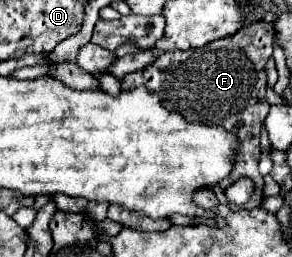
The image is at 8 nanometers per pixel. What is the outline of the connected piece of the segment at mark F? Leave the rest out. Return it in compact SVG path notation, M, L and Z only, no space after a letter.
M261 20L259 24L247 24L233 36L215 40L201 48L163 52L161 56L157 56L153 64L149 64L139 72L127 74L121 80L123 92L129 92L137 86L145 86L149 92L159 96L161 104L169 112L179 112L189 122L221 126L237 136L239 148L233 158L233 170L227 176L227 180L221 180L217 188L213 188L221 204L227 204L223 188L227 188L241 176L249 176L255 182L255 194L245 208L257 208L263 202L263 176L257 170L257 162L261 156L259 150L261 126L265 116L269 114L269 102L265 98L267 90L265 64L273 54L273 44L275 44L273 26Z

